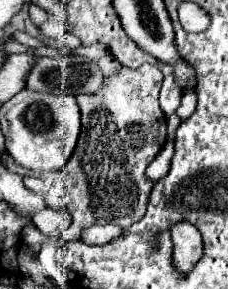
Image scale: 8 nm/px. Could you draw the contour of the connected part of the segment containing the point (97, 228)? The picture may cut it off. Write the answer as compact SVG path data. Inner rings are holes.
M94 224L83 232L81 240L89 245L97 244L97 246L103 246L103 244L107 244L107 242L111 242L111 240L117 238L117 230L119 230L119 236L121 236L121 226L117 228L117 226L113 226L113 224L103 224L103 226ZM86 238L91 240L85 241Z

